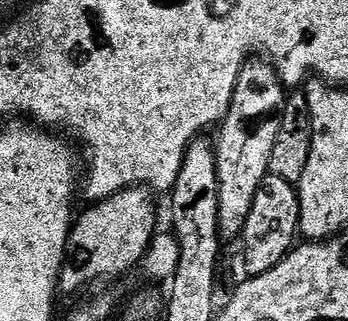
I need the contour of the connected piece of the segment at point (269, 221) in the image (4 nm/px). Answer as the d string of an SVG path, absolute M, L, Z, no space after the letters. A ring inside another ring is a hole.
M269 174L258 188L258 196L254 196L250 216L246 216L242 235L245 270L243 273L251 276L270 272L270 268L277 266L297 245L299 228L300 196L297 187L291 182L278 180L278 176Z

